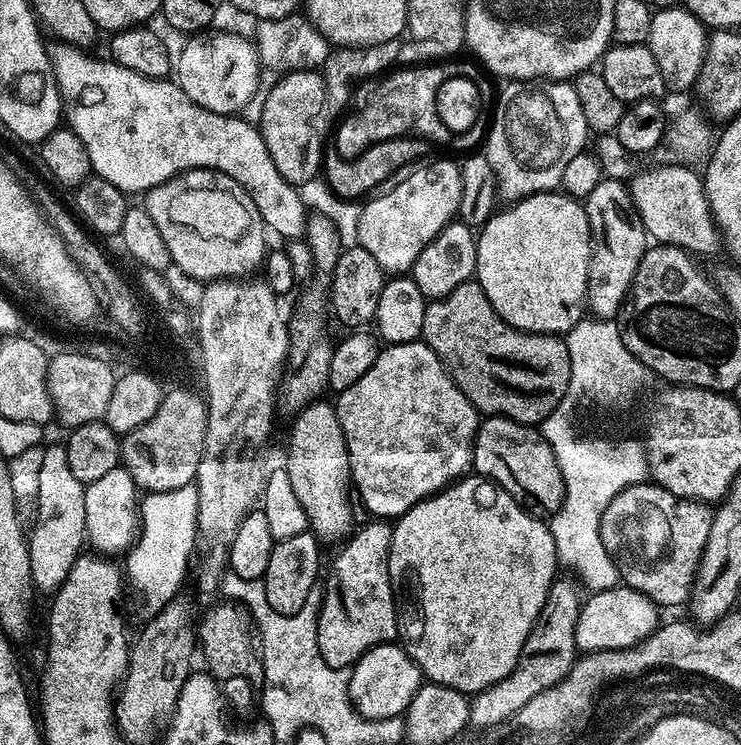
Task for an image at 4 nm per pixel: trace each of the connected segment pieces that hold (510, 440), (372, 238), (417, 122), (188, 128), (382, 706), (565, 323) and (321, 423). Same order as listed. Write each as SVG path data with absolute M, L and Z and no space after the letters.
M489 416L481 419L476 430L476 442L472 445L472 464L479 475L509 492L519 502L520 507L527 508L533 514L544 514L540 512L551 514L562 506L564 479L558 466L558 458L535 427L519 424L517 420L507 420L505 416Z
M454 159L436 160L433 164L427 164L413 167L407 175L400 178L405 180L397 179L391 187L384 190L389 192L381 191L373 195L356 220L355 243L365 248L374 262L384 268L385 273L407 273L425 246L447 224L457 219L462 198L459 163Z
M428 64L425 68L404 68L401 72L392 70L379 81L380 85L372 92L372 98L361 106L360 109L349 111L347 115L339 121L336 128L336 140L334 146L338 150L341 160L352 160L358 154L362 154L370 146L378 142L386 142L390 138L399 136L418 136L421 140L427 140L429 145L444 144L450 139L450 133L446 122L438 118L438 106L436 105L436 95L442 86L442 82L450 76L457 75L458 68L452 64Z
M61 43L60 56L53 55L51 57L52 73L56 79L56 89L60 92L60 103L62 105L62 116L66 121L67 127L71 128L74 134L78 134L78 138L82 138L82 146L86 146L86 154L90 154L90 162L92 163L93 173L102 178L106 178L106 182L110 182L114 186L118 186L118 190L122 190L126 194L143 194L148 192L154 186L166 182L170 177L176 176L179 172L188 172L192 168L214 168L217 172L226 174L230 178L234 178L234 182L238 182L246 190L246 194L250 194L250 198L254 202L254 206L258 210L260 219L264 221L265 229L277 232L283 238L298 238L304 233L304 221L306 219L306 211L304 212L304 204L300 201L300 196L295 187L286 182L286 178L282 178L278 174L277 167L270 158L269 151L266 150L266 144L260 134L260 129L255 123L252 124L248 120L243 120L240 114L231 116L223 116L217 112L206 110L202 106L195 104L190 98L186 98L186 94L171 79L157 78L154 76L143 76L140 72L135 72L132 68L127 68L116 63L111 58L105 60L95 60L92 56L87 56L83 47L75 44Z
M389 642L372 648L351 665L348 697L352 700L353 708L368 720L381 720L391 716L403 717L421 683L419 666L408 657L408 653L399 643Z
M553 190L505 208L479 229L474 279L490 298L490 306L510 326L547 336L567 334L586 316L592 235L583 203Z
M321 398L308 404L295 413L292 433L288 436L288 461L286 467L294 494L306 510L310 528L321 541L343 541L353 531L352 500L350 489L353 487L352 471L346 450L346 438L338 422L335 403Z

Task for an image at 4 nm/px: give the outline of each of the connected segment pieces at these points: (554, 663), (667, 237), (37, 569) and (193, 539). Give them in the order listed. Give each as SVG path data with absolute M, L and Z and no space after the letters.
M571 579L568 580L553 580L546 602L522 646L522 654L514 670L510 670L510 674L506 674L506 678L502 678L494 686L483 688L471 697L468 705L468 724L471 727L492 728L495 724L507 725L510 717L522 710L522 706L526 706L526 702L530 702L534 694L542 694L542 690L563 680L576 663L576 626L582 596L576 593L577 585Z
M657 163L655 167L641 176L633 175L630 180L632 205L642 218L642 226L649 237L656 244L669 244L689 254L719 249L722 237L712 219L701 173L695 167L682 164Z
M48 444L39 471L37 525L27 533L30 550L30 574L37 593L54 594L66 582L70 566L82 554L86 544L86 485L78 482L66 462L64 444Z
M195 483L169 492L149 492L139 501L140 527L135 544L126 553L126 580L144 595L149 613L162 611L168 601L181 591L192 547L198 544L196 519L199 509Z

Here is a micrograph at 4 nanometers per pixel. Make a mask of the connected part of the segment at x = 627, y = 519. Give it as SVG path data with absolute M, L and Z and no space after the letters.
M655 482L631 484L613 498L602 514L602 546L606 546L627 587L637 588L657 606L672 608L691 597L713 515L707 503L684 500Z

